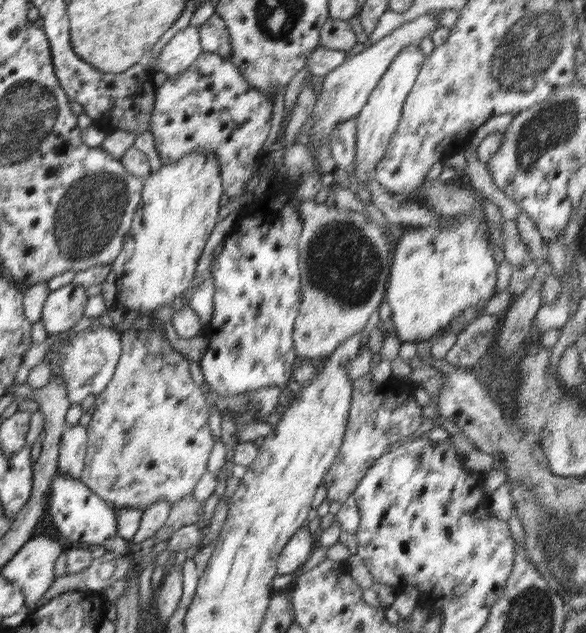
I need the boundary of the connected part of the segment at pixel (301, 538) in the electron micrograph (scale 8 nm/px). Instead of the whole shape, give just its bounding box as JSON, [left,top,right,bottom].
[277,528,315,574]

